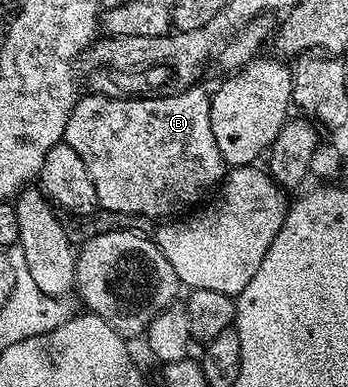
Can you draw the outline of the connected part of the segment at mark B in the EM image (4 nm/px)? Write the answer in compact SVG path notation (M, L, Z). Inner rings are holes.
M189 86L186 92L177 92L174 96L133 96L130 95L128 98L125 96L98 96L96 94L85 94L78 99L77 104L71 110L71 118L67 118L67 130L65 131L65 139L64 143L69 144L71 146L71 150L75 150L75 154L79 154L79 158L83 158L83 166L87 166L87 174L91 174L91 182L95 182L95 194L97 195L98 205L106 212L122 212L123 214L139 214L140 216L147 216L150 218L156 218L156 216L161 216L157 218L169 218L174 214L184 213L186 210L192 209L200 196L208 197L210 193L214 191L220 185L226 171L227 165L225 159L221 156L221 148L215 142L215 134L213 133L213 123L211 122L211 96L207 91L204 92L201 88L193 88L197 86Z

